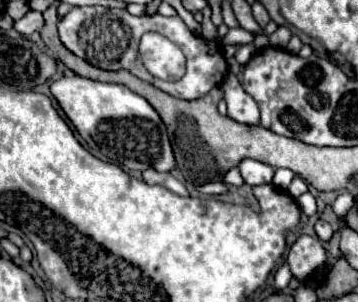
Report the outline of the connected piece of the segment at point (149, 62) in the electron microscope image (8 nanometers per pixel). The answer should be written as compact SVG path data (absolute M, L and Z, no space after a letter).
M145 33L141 37L141 43L139 43L139 53L141 53L141 59L143 59L143 65L145 69L159 77L159 79L165 79L165 81L177 81L185 75L185 55L179 47L171 47L171 41L159 33Z

